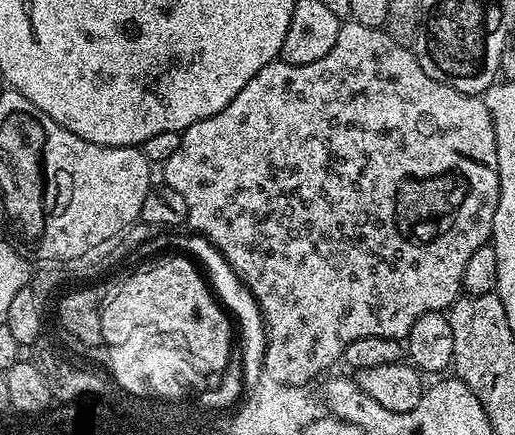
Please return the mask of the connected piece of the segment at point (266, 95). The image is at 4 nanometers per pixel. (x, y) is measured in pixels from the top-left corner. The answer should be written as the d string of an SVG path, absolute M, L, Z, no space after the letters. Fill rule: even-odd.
M347 20L342 23L337 32L336 44L333 45L327 55L322 56L313 63L291 64L282 60L270 62L268 66L263 66L237 96L221 112L193 124L188 130L182 131L177 144L177 152L169 156L169 160L164 163L165 166L165 184L173 188L173 192L181 192L185 199L185 205L189 207L189 216L187 217L187 226L194 233L204 237L208 242L212 242L218 250L225 256L225 260L235 270L235 275L243 280L251 295L255 298L255 303L259 306L259 313L263 315L263 324L267 335L267 351L263 354L263 373L268 374L277 382L285 386L306 387L313 381L318 374L326 375L331 365L342 359L345 348L353 340L361 340L365 336L385 336L386 338L406 339L409 328L417 324L417 316L425 316L425 312L447 312L450 311L456 298L460 297L463 290L463 273L465 272L465 263L477 248L488 245L491 229L493 228L493 216L497 212L499 203L499 169L497 168L497 144L495 143L495 125L491 119L491 110L487 107L486 101L482 97L474 94L462 94L429 76L425 68L415 59L414 53L401 44L394 43L383 28L357 24Z

